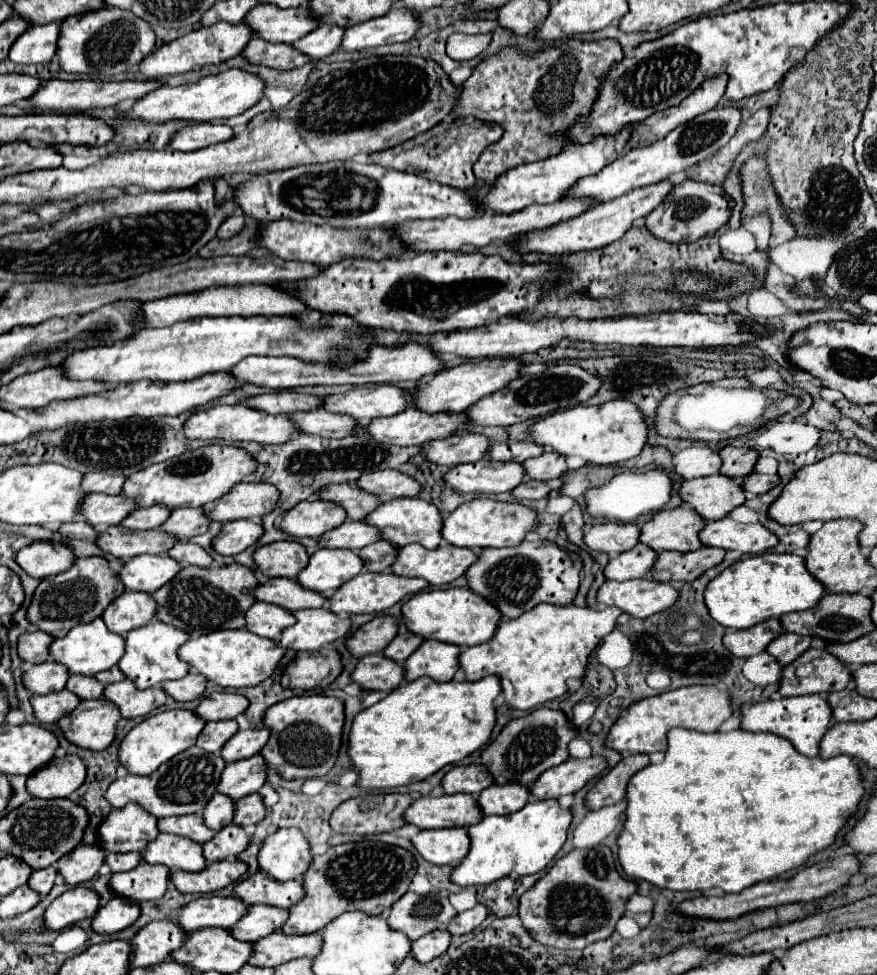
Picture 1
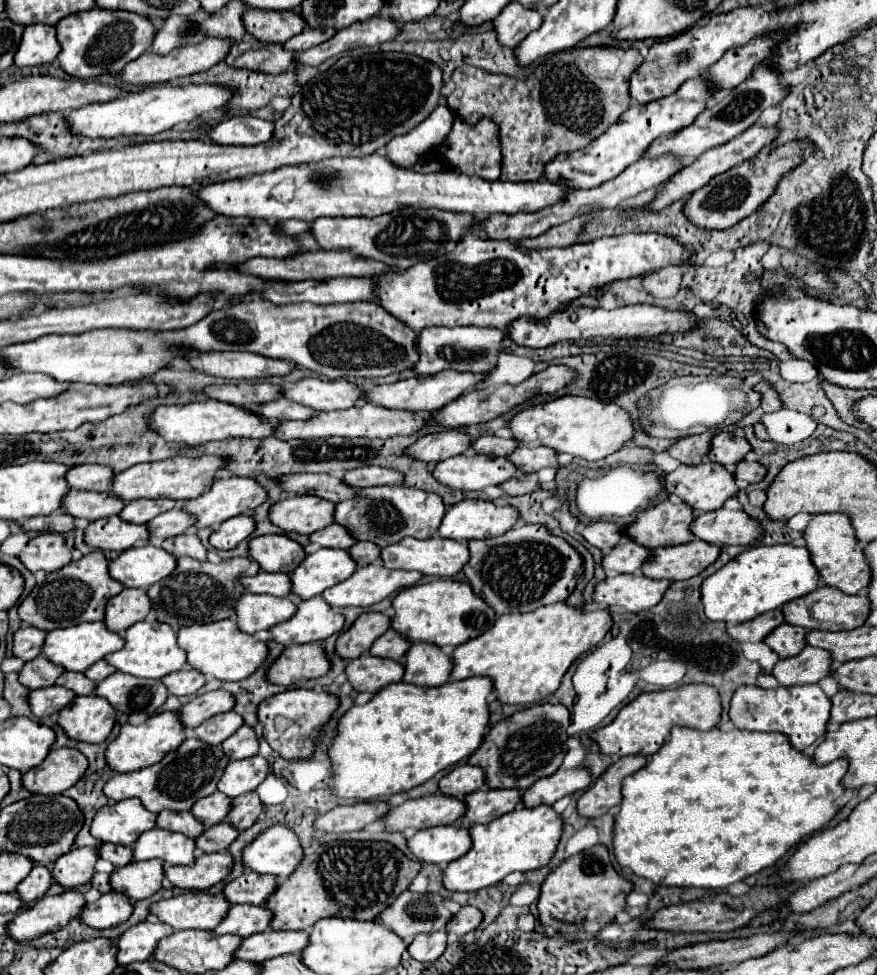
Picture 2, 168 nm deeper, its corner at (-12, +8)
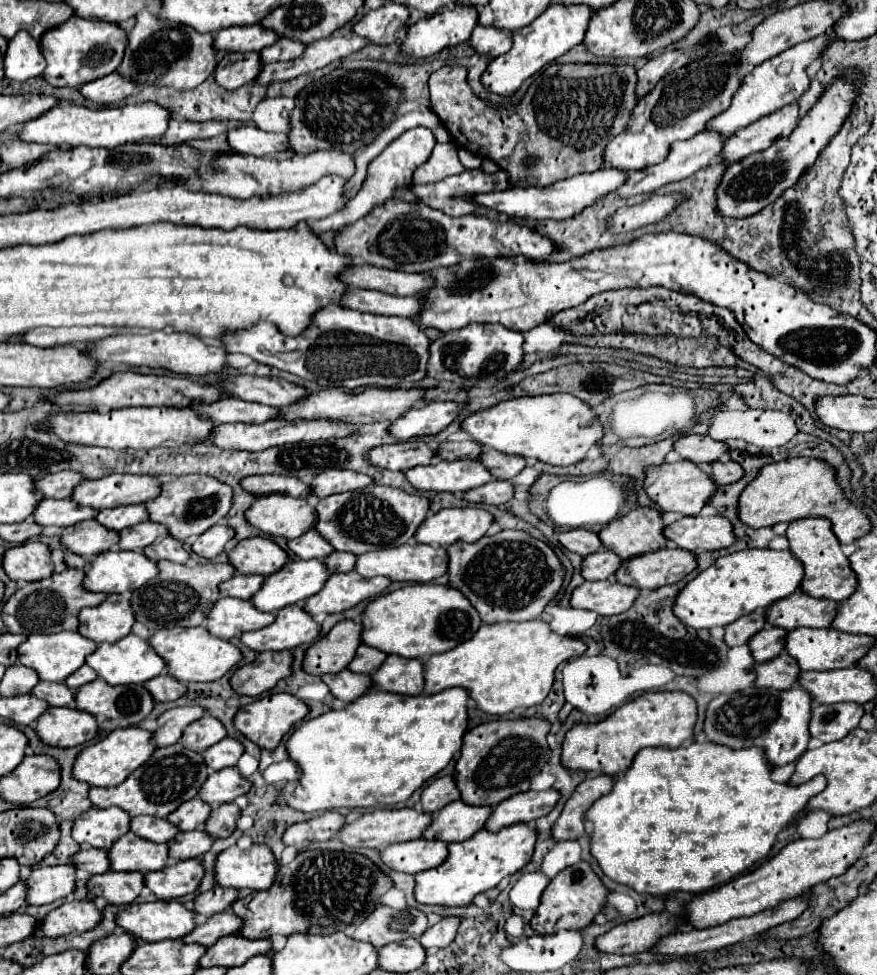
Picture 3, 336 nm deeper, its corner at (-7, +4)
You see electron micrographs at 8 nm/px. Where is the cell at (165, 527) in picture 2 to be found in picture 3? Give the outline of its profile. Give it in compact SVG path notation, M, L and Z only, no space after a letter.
M140 523L140 525L134 525L126 531L118 531L120 535L120 541L118 541L118 549L124 549L124 551L142 551L146 545L154 543L156 537L160 535L168 535L166 527L158 525L158 523Z

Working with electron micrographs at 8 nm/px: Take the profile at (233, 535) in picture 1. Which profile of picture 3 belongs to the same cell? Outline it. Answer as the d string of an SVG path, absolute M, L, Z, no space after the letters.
M214 525L210 531L202 533L196 543L192 545L192 551L204 559L214 559L224 551L224 545L234 537L234 531L226 525Z

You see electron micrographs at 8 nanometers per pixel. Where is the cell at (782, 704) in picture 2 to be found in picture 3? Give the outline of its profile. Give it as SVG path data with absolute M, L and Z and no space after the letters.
M798 685L786 691L750 687L732 695L718 695L706 707L704 733L708 741L726 745L730 749L762 747L770 767L782 767L786 763L794 763L806 751L810 741L810 703L810 693Z

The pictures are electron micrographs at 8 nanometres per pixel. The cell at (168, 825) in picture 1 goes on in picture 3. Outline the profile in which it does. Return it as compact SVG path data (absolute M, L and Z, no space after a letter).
M132 817L130 819L130 831L146 841L154 843L168 843L174 839L174 835L180 831L174 825L170 825L166 819L158 817Z

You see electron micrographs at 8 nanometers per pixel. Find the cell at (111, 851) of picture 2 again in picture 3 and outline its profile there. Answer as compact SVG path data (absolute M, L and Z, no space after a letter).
M82 847L78 853L72 855L72 861L70 863L76 869L88 871L90 875L96 875L96 873L102 873L102 871L108 871L110 869L110 861L106 857L106 851L92 849L92 847Z

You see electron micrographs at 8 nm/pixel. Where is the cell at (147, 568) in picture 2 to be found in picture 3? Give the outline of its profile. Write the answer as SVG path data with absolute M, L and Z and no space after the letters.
M104 551L84 569L82 585L94 593L128 593L158 575L158 567L144 553Z

